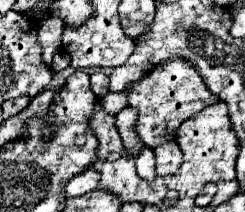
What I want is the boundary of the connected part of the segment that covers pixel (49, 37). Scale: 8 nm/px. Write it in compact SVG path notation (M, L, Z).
M44 16L40 28L38 28L38 42L44 50L42 60L44 64L52 64L54 55L62 49L62 30L64 30L64 22L58 16Z

